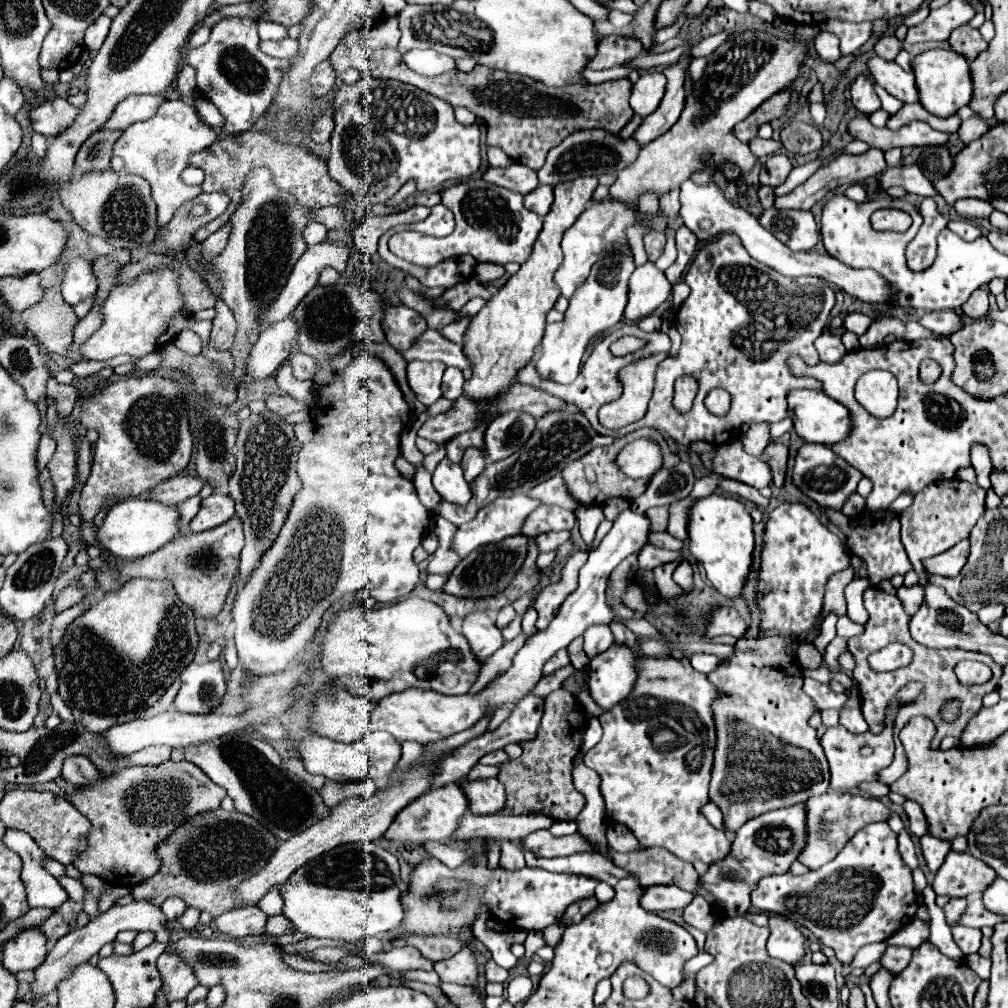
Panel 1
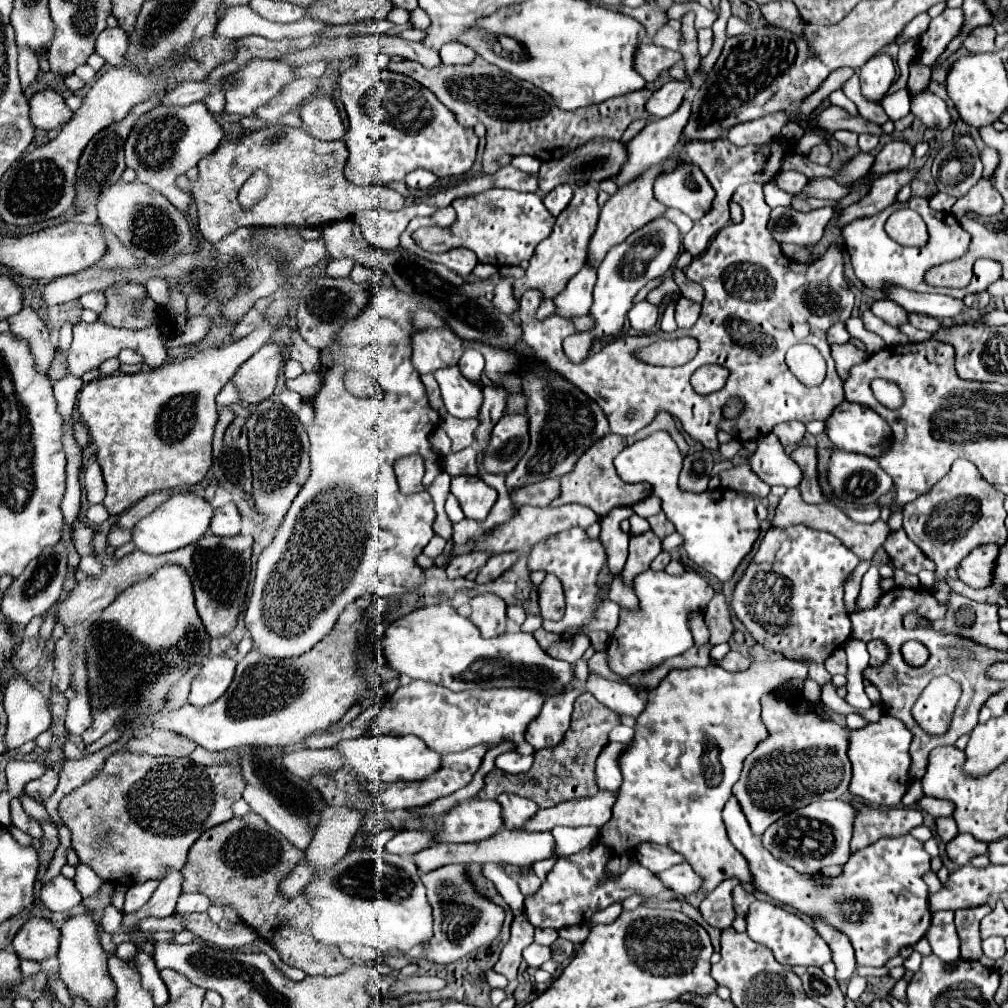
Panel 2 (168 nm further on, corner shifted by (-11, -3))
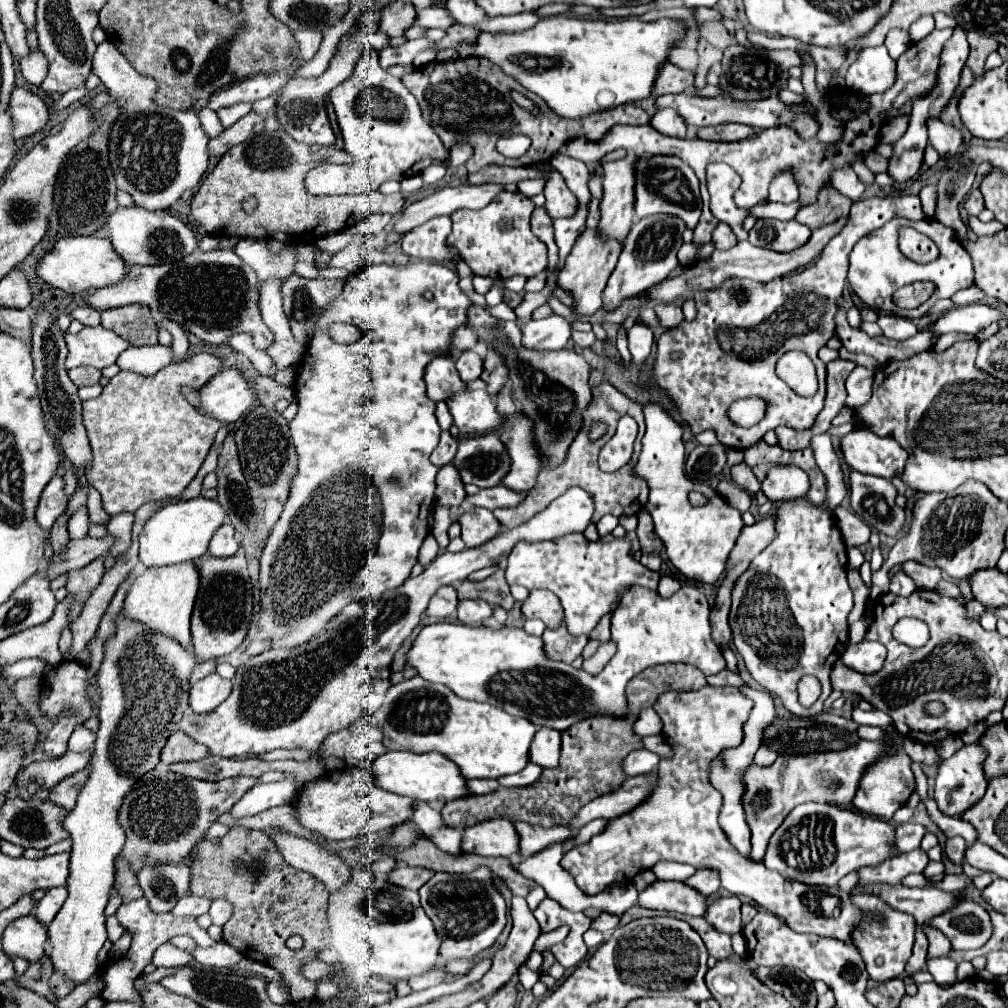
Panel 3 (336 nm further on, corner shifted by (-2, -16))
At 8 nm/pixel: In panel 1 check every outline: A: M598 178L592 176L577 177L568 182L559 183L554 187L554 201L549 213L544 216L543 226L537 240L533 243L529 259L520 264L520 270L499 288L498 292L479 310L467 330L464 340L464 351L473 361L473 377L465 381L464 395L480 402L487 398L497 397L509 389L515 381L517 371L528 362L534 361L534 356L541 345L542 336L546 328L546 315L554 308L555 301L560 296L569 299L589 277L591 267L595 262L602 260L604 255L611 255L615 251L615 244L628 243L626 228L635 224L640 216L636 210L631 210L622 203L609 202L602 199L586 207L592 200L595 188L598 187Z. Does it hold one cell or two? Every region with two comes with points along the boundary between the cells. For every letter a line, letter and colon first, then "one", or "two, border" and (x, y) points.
A: two, border (586, 207), (564, 232), (560, 242), (563, 257), (553, 275), (554, 283), (560, 295)

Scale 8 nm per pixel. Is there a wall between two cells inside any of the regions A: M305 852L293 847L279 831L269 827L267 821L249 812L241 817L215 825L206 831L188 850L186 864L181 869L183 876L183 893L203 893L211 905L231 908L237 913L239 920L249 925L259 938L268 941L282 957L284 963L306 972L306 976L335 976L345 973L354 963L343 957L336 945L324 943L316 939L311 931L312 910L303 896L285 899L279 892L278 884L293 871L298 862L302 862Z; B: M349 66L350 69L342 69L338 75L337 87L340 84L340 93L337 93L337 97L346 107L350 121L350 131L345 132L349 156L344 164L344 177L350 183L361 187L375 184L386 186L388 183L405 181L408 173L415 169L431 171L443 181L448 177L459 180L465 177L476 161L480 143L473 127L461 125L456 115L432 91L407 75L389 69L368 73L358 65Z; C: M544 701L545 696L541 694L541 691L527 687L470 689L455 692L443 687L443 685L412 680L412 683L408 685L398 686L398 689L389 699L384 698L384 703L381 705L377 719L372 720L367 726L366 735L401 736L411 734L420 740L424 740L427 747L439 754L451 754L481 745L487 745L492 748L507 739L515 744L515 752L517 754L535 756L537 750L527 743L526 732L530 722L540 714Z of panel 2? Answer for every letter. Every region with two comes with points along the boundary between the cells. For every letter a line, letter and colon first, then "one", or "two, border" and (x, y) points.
A: one
B: one
C: one

